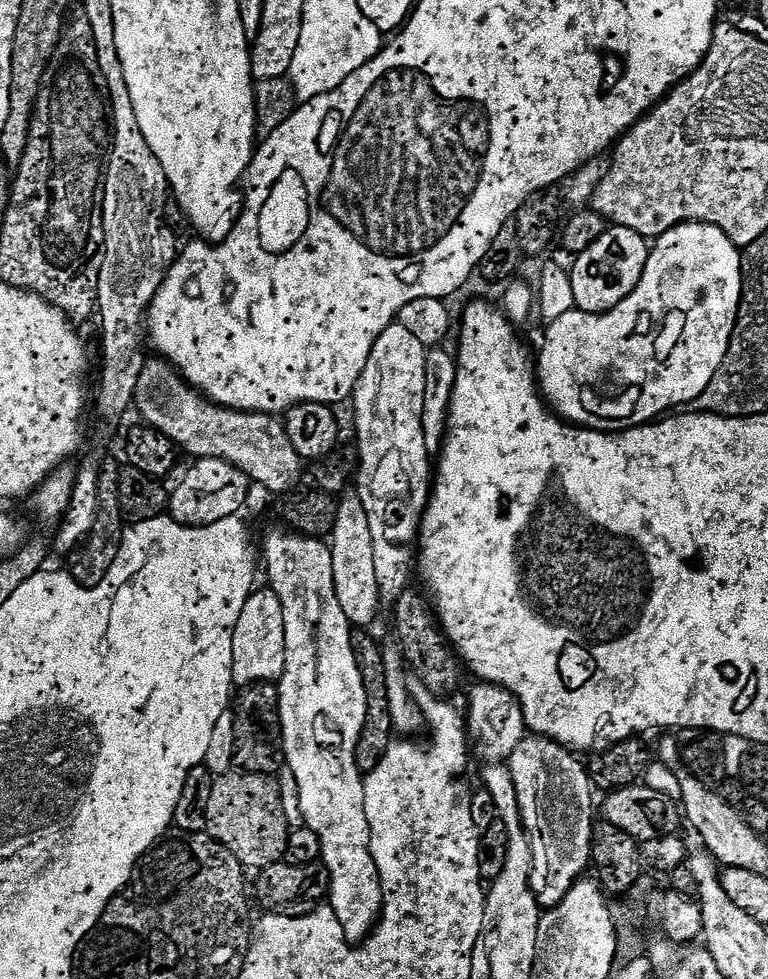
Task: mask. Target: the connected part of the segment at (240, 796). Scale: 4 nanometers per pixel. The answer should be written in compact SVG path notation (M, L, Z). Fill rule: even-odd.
M228 772L218 777L208 792L208 805L204 808L203 827L208 835L237 856L248 870L281 863L288 848L288 816L284 813L280 788L270 777L263 776L268 774L260 772Z

